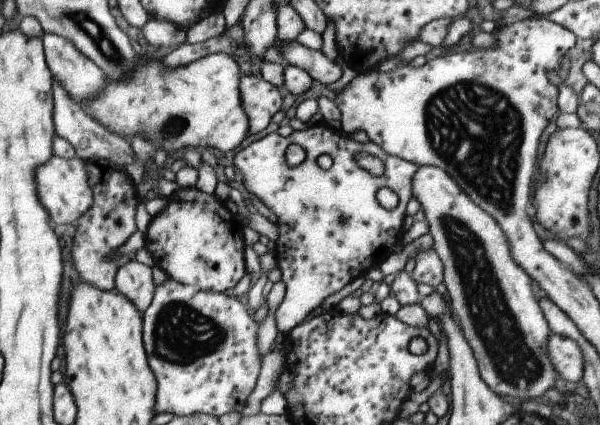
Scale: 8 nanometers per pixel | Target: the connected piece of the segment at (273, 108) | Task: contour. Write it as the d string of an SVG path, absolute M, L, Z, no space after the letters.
M251 75L240 77L241 107L249 117L249 134L259 133L279 111L284 91Z

